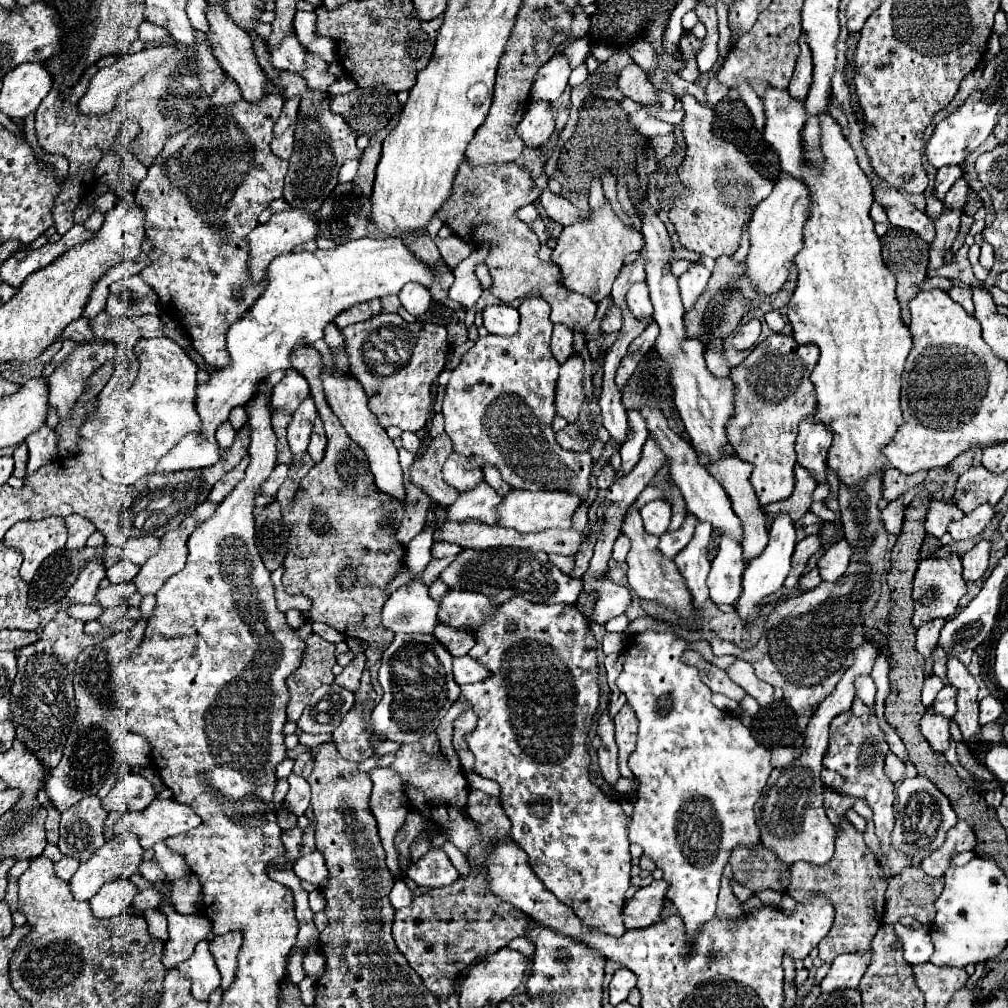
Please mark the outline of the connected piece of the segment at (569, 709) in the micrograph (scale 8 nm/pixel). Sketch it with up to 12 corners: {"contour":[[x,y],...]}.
{"contour":[[499,605],[459,701],[513,841],[625,931],[627,817],[589,779],[597,641],[575,605]]}

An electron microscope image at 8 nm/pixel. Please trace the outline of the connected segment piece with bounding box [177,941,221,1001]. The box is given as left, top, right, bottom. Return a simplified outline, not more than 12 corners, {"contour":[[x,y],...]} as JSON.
{"contour":[[199,941],[191,959],[177,969],[191,979],[191,993],[207,1001],[219,989],[221,975]]}

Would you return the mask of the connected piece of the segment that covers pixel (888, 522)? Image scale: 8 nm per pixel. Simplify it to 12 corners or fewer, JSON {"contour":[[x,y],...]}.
{"contour":[[903,497],[887,503],[881,511],[887,533],[901,533]]}

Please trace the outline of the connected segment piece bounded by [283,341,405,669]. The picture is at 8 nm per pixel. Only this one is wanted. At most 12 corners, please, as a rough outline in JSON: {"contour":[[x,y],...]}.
{"contour":[[299,341],[325,457],[283,511],[283,587],[305,619],[395,637],[383,589],[403,567],[403,511],[327,405],[321,355]]}

